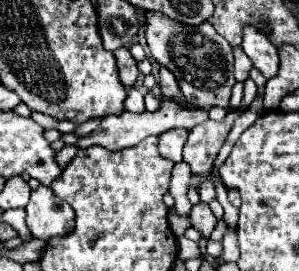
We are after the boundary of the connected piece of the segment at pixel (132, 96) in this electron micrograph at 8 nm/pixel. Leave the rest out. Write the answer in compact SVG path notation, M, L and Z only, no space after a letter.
M131 87L129 91L127 91L129 95L127 95L127 99L125 99L125 109L127 111L145 111L145 107L143 107L143 95L135 89L135 87Z

